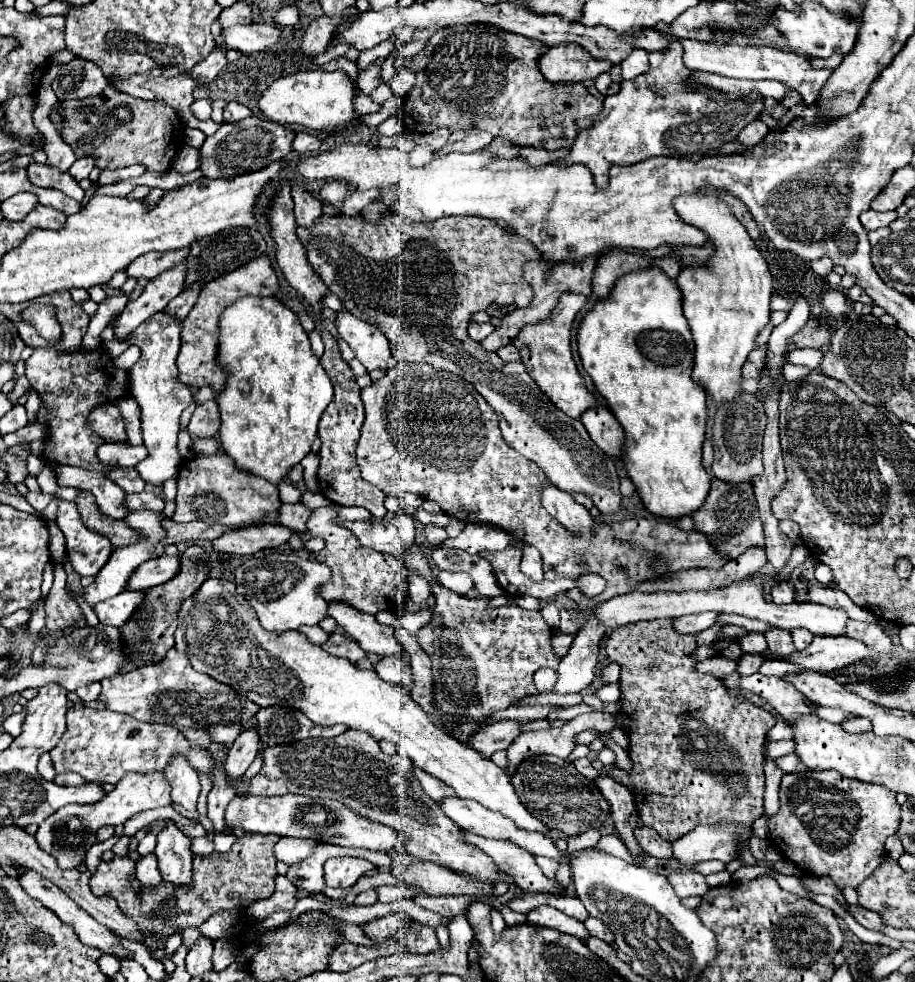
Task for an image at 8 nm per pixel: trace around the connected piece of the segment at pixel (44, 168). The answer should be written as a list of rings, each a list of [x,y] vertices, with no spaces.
[[[32,162],[26,172],[28,172],[30,182],[36,186],[56,188],[60,192],[66,192],[70,198],[74,198],[78,202],[84,200],[84,190],[66,172],[60,172],[48,164],[36,164],[36,162]]]

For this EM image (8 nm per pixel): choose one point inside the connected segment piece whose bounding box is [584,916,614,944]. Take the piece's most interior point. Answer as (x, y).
(593, 925)

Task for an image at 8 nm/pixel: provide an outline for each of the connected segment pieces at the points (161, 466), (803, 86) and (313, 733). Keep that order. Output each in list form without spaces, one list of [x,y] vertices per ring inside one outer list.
[[[156,314],[154,318],[146,320],[134,330],[130,342],[140,346],[142,356],[132,366],[130,378],[130,392],[136,398],[142,410],[142,430],[144,430],[144,444],[148,448],[148,456],[136,466],[140,478],[146,484],[162,488],[166,480],[174,478],[180,470],[182,458],[178,450],[178,430],[180,430],[180,414],[186,406],[192,404],[192,392],[186,384],[178,380],[176,358],[180,350],[180,322],[168,314]]]
[[[680,38],[682,46],[684,46],[684,66],[688,70],[704,70],[704,72],[716,72],[716,74],[722,74],[722,76],[730,76],[730,78],[748,78],[748,80],[778,80],[786,86],[790,86],[792,90],[796,90],[806,104],[816,104],[818,96],[820,96],[820,90],[822,86],[826,84],[828,76],[832,74],[832,70],[824,68],[824,70],[814,70],[810,68],[808,60],[804,60],[802,56],[796,56],[796,54],[786,54],[786,52],[780,52],[776,48],[770,48],[770,46],[738,46],[738,44],[714,44],[714,42],[700,42],[700,40],[684,40]]]
[[[286,706],[260,708],[256,714],[258,730],[264,744],[290,744],[304,738],[334,738],[346,732],[346,726],[318,726],[312,724],[300,710]]]

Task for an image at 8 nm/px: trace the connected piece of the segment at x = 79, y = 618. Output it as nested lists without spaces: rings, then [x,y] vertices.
[[[62,570],[54,572],[52,590],[46,598],[46,628],[50,632],[66,630],[70,626],[86,626],[80,606],[66,592],[66,574]]]

